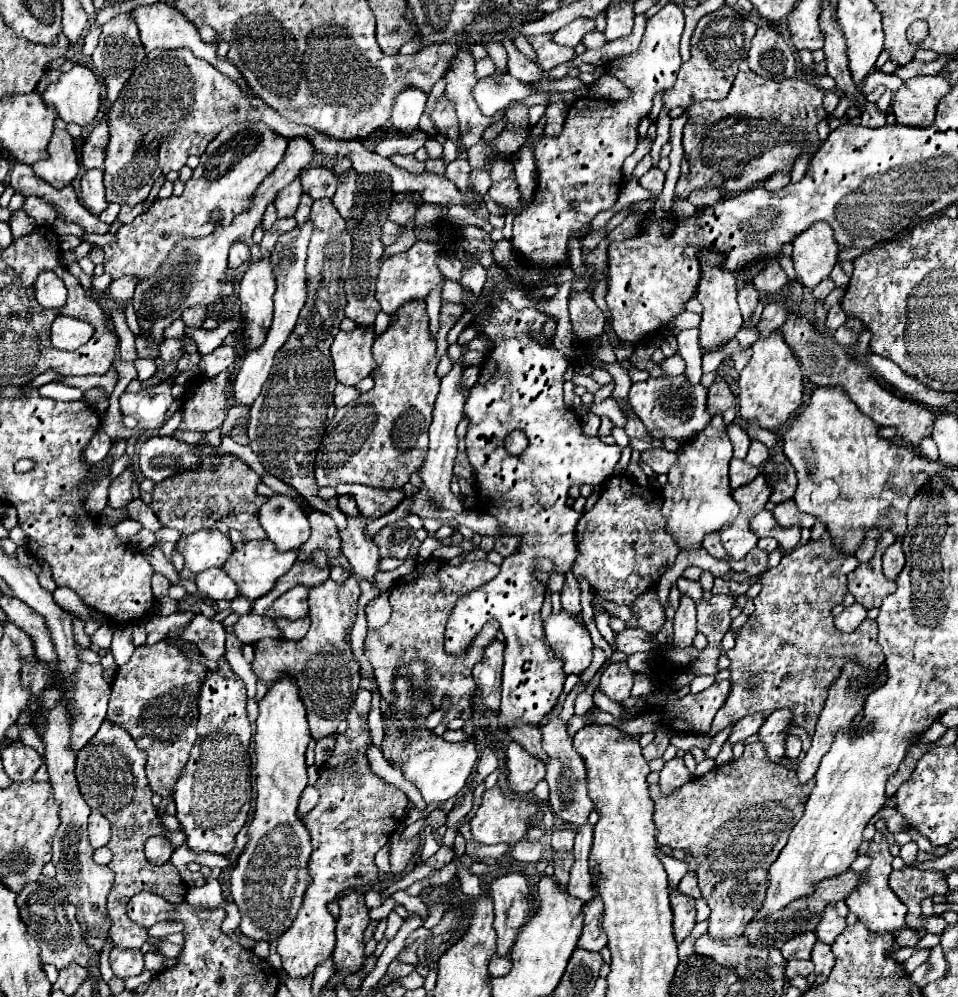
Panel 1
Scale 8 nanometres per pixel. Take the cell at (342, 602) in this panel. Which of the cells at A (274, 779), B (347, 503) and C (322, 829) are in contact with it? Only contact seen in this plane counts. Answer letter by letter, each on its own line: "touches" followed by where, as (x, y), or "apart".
A: touches (299, 699)
B: apart
C: touches (353, 704)

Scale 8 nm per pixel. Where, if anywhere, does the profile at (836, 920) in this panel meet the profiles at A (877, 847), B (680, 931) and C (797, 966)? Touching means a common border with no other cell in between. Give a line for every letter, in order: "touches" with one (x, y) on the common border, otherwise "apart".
A: touches (847, 905)
B: apart
C: apart

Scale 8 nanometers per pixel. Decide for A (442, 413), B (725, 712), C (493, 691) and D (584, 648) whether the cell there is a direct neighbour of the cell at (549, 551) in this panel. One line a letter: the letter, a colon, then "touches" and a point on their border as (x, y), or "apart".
A: touches (464, 403)
B: apart
C: touches (502, 657)
D: touches (552, 651)

